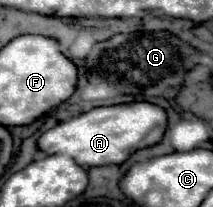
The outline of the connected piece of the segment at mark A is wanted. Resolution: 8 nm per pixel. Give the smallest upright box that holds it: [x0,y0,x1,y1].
[38,101,168,167]

